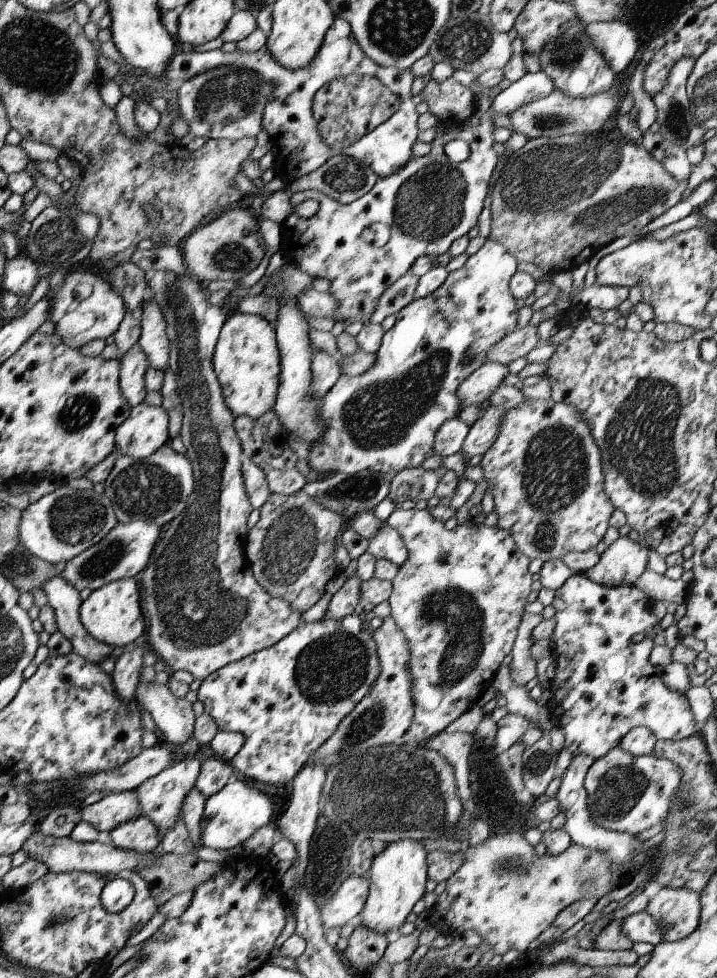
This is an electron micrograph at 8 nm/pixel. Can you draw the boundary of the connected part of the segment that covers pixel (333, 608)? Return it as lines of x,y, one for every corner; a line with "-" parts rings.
357,572
347,578
341,588
331,596
327,610
323,614
323,622
325,620
341,620
345,616
351,616
353,610
357,608
357,602
361,600
361,580
357,576

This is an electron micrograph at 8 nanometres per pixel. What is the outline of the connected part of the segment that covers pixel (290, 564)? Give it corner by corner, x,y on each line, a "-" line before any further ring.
299,490
291,496
279,496
279,494
269,494
265,504
259,508
259,520
257,524
247,532
245,538
245,558
247,558
247,568
249,576
257,580
261,588
265,588
271,596
287,600
287,604
295,612
305,612
309,610
325,590
325,584
339,574
337,566
333,562
333,540
339,530
345,530
345,520
319,504
315,498
307,496
305,490

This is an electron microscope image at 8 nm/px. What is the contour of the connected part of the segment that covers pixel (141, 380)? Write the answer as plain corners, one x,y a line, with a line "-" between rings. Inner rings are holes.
133,344
119,360
119,390
125,402
135,408
139,406
145,396
145,372
149,368
147,356
139,344

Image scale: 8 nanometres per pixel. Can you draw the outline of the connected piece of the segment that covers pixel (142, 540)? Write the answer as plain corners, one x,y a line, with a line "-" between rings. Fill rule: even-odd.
129,522
129,524
117,524
101,542
97,542
93,548
87,548
73,560
61,566
61,578
73,586
77,592
83,588
99,590
105,584
125,580
125,578
137,578
139,572
149,564
149,556
153,546
157,544
157,538
161,536
161,530
153,522

